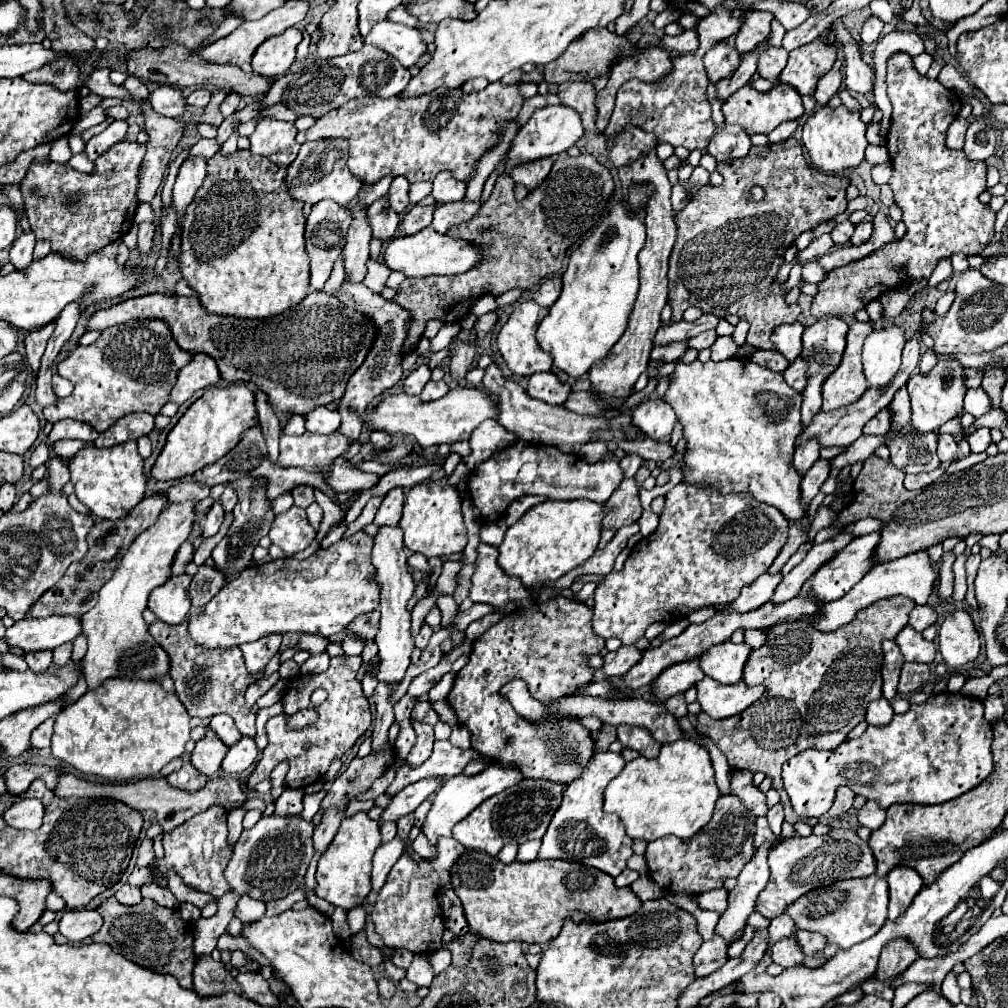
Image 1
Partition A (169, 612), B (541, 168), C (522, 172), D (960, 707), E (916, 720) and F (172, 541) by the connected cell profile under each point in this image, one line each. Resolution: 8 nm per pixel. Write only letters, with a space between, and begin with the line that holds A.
A
B C
D E
F

